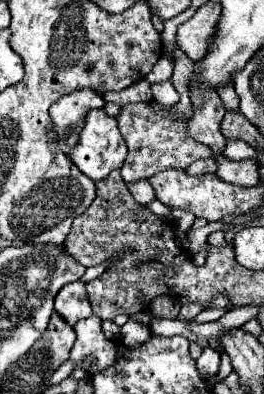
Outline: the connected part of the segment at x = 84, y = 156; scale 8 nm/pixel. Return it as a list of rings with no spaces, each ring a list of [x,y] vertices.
[[[93,109],[87,113],[87,121],[85,127],[81,129],[79,135],[79,143],[77,147],[71,151],[71,161],[93,181],[105,179],[113,169],[119,169],[123,165],[127,157],[127,147],[125,141],[121,139],[119,127],[115,117],[109,117],[103,109]]]

